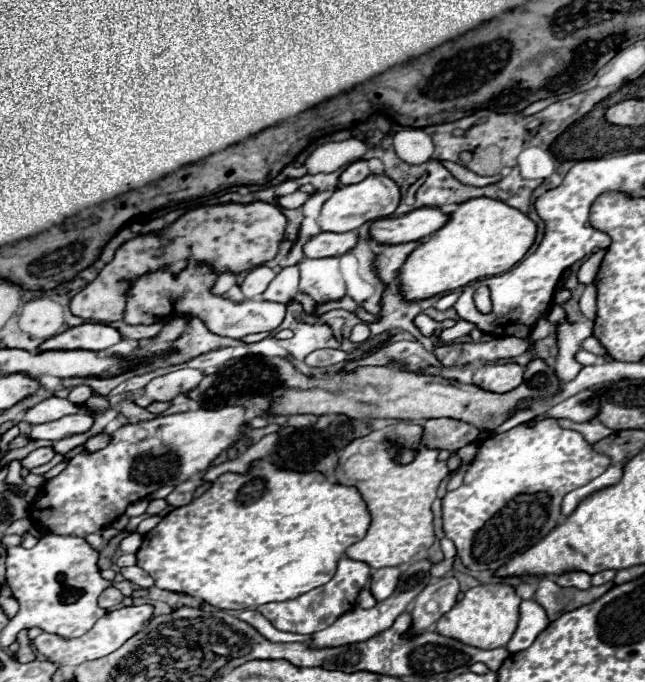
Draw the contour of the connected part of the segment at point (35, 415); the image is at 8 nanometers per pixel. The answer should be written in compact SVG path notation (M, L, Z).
M50 397L50 399L44 399L42 403L38 403L36 407L32 407L30 411L26 411L24 421L28 421L30 425L40 425L40 423L50 423L50 421L62 419L64 415L72 415L78 411L80 411L80 407L70 403L68 399Z

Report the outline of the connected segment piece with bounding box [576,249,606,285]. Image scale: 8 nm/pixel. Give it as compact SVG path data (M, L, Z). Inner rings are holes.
M600 249L600 251L592 253L592 255L590 255L582 265L580 265L580 269L578 269L578 273L576 273L576 277L578 277L578 281L580 281L580 283L584 283L584 285L594 283L596 273L598 273L600 263L602 263L604 253L606 253L606 251L604 251L604 249Z

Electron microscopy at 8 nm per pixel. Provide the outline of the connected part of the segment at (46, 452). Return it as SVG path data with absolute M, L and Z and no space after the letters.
M42 447L42 449L32 451L26 459L22 459L22 465L24 465L26 469L34 469L34 467L40 467L40 465L48 463L54 455L56 455L56 451L54 451L52 447Z

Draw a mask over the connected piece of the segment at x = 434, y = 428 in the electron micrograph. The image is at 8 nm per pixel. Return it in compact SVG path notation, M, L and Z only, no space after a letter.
M426 419L422 423L422 443L428 449L446 449L458 453L460 447L472 443L480 431L468 423L454 419Z

